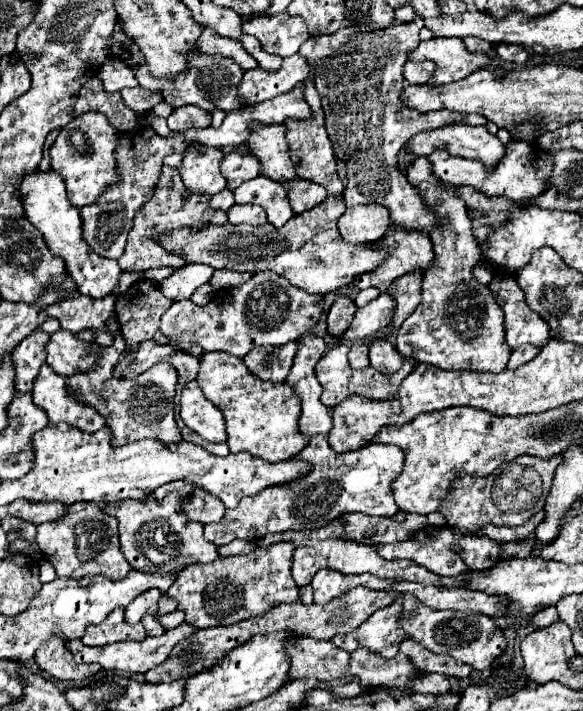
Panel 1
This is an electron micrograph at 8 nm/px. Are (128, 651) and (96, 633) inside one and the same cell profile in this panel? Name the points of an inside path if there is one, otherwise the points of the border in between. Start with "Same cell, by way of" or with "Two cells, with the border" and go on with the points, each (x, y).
Two cells, with the border (81, 639), (81, 642), (87, 646), (104, 646), (105, 644), (114, 644), (115, 642), (127, 640), (143, 641), (148, 635)

